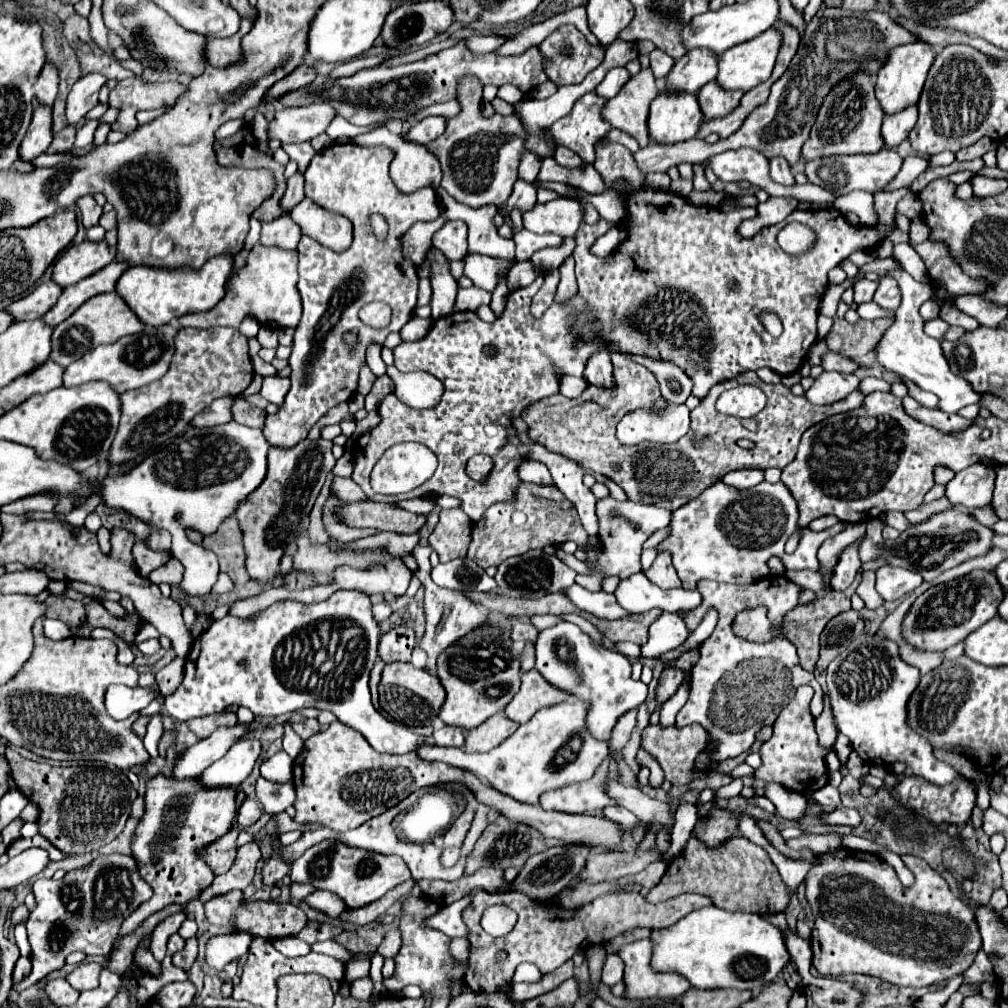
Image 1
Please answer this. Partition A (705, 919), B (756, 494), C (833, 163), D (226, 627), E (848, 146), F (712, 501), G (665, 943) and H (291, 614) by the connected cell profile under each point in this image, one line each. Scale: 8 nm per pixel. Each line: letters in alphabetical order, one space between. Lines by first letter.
A G
B F
C
D H
E

